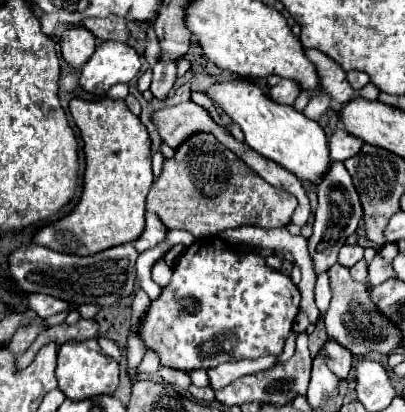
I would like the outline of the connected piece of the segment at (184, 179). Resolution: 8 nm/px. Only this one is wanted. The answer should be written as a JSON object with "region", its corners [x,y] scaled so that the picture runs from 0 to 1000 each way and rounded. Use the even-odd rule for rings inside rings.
{"region":[[[479,325],[464,335],[435,364],[430,383],[405,393],[400,422],[360,485],[360,510],[385,515],[410,553],[449,553],[484,578],[533,573],[563,553],[593,549],[711,549],[731,500],[721,471],[647,437],[523,325]]]}

